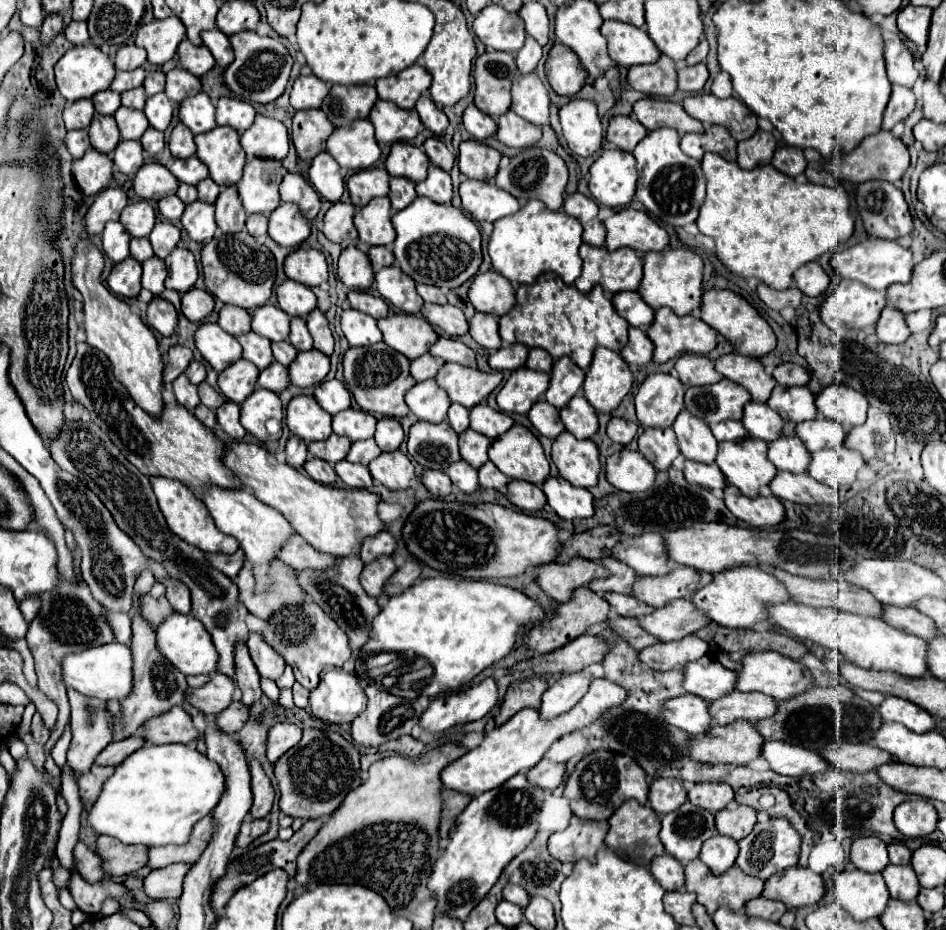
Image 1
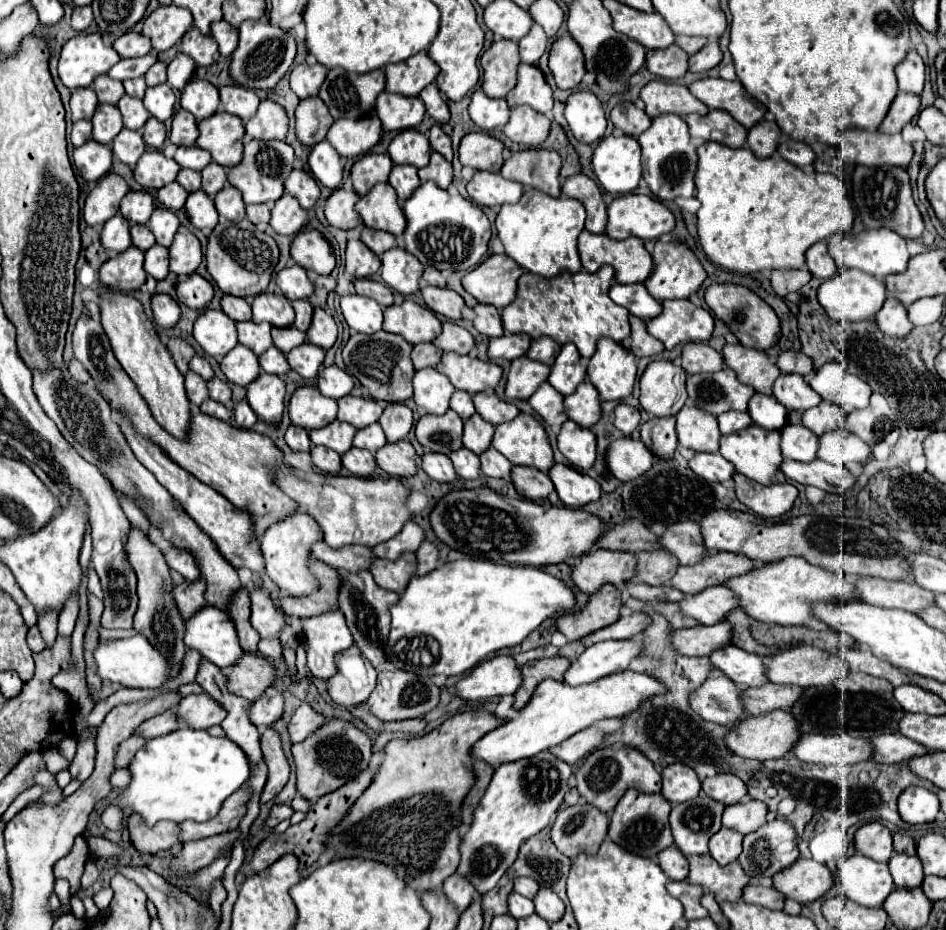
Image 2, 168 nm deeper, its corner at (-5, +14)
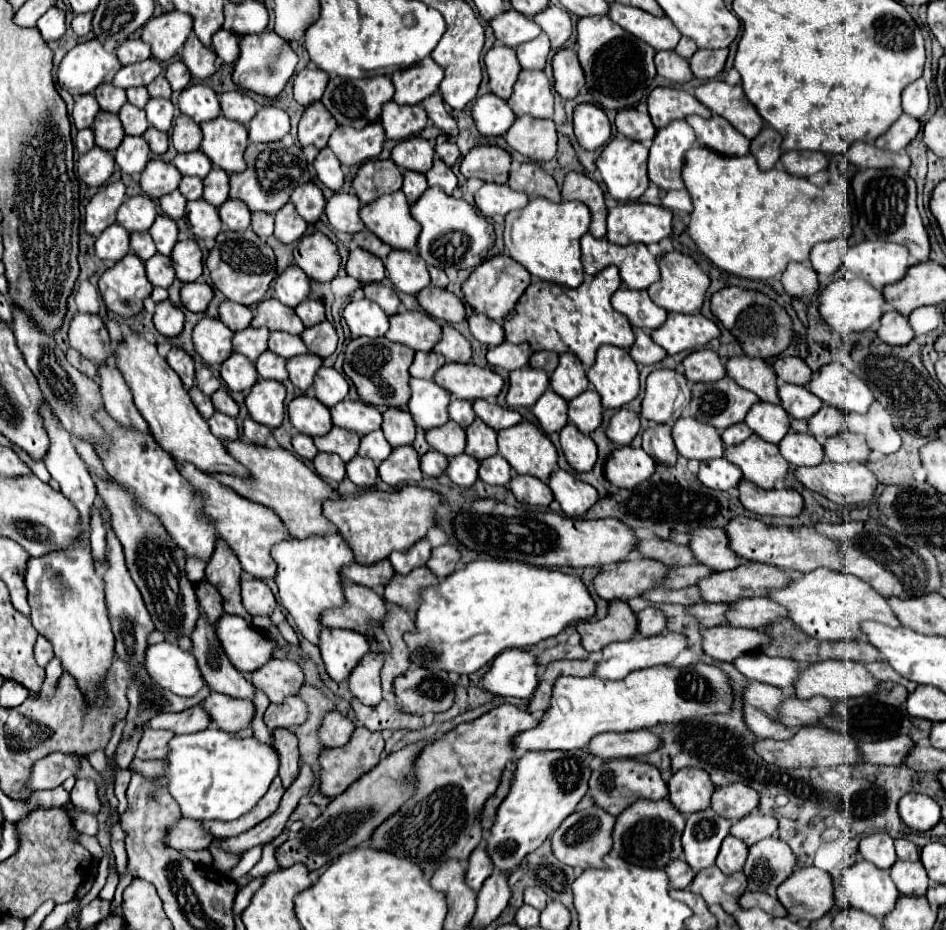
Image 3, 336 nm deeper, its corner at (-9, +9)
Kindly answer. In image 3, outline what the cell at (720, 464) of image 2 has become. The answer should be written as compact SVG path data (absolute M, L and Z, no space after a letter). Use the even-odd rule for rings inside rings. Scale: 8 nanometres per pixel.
M715 458L701 462L697 478L711 490L729 490L739 484L743 474L727 458Z

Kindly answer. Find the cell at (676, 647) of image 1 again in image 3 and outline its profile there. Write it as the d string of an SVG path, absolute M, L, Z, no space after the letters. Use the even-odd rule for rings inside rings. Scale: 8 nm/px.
M729 624L701 628L703 652L713 660L731 662L741 654L759 650L761 642L765 642L765 638L761 638L761 632L751 628L733 628Z

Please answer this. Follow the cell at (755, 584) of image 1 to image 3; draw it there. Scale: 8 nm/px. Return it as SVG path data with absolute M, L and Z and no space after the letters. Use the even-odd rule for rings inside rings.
M817 568L807 574L799 574L785 588L769 590L769 598L789 612L789 618L809 636L817 640L857 640L859 624L863 620L875 620L889 626L899 626L895 614L889 610L885 598L857 576L835 572L829 568Z

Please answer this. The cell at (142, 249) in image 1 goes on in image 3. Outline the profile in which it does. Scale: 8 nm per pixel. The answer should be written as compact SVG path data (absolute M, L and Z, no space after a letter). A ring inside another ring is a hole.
M133 232L131 234L131 252L137 254L141 260L151 258L157 252L151 234L149 232Z

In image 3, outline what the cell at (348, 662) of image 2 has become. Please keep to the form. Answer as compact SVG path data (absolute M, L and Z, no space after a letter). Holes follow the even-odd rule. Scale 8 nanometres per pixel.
M365 654L361 662L351 670L349 692L365 706L377 706L383 700L379 670L381 654Z

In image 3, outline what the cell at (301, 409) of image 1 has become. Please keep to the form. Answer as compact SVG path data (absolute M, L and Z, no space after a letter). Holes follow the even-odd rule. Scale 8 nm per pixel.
M297 396L287 406L291 424L309 436L321 436L327 434L333 428L329 408L321 404L317 398L311 396Z

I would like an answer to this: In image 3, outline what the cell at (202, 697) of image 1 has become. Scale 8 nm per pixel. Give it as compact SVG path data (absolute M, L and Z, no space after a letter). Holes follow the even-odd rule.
M271 658L267 664L247 674L247 680L255 686L255 690L265 692L273 704L281 704L303 686L303 670L293 660Z

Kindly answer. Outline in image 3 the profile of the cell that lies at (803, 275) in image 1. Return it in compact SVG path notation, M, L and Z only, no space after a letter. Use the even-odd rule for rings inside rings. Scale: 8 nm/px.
M835 238L829 242L821 242L811 250L811 264L817 274L831 276L841 266L841 252L849 248L845 238Z

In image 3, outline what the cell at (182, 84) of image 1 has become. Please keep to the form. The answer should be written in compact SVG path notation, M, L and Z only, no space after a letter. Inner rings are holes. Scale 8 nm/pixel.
M171 62L167 66L167 70L165 70L165 76L167 76L171 88L177 90L177 92L185 90L189 86L189 82L191 82L191 74L189 74L189 70L187 70L187 66L183 62Z

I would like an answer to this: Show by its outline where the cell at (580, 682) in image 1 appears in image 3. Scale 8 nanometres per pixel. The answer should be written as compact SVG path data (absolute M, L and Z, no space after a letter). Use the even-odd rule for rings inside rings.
M663 632L659 636L649 636L649 638L631 638L631 640L625 640L625 642L613 642L613 644L609 644L601 650L593 676L601 678L601 680L621 680L621 678L625 678L625 674L631 674L633 670L667 664L685 646L687 646L685 636L673 634L673 632Z

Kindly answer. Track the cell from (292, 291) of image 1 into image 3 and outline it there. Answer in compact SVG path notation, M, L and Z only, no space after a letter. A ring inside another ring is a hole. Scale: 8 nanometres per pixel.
M289 266L283 274L277 276L275 294L279 302L295 308L309 296L309 278L301 272L299 266Z

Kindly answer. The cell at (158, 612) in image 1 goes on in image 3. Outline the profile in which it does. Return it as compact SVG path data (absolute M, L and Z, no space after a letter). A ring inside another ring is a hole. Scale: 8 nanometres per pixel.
M205 580L195 584L195 594L197 594L199 610L207 616L207 622L215 624L219 620L219 616L223 614L221 594L217 594L217 588L209 586L209 582L205 582Z

